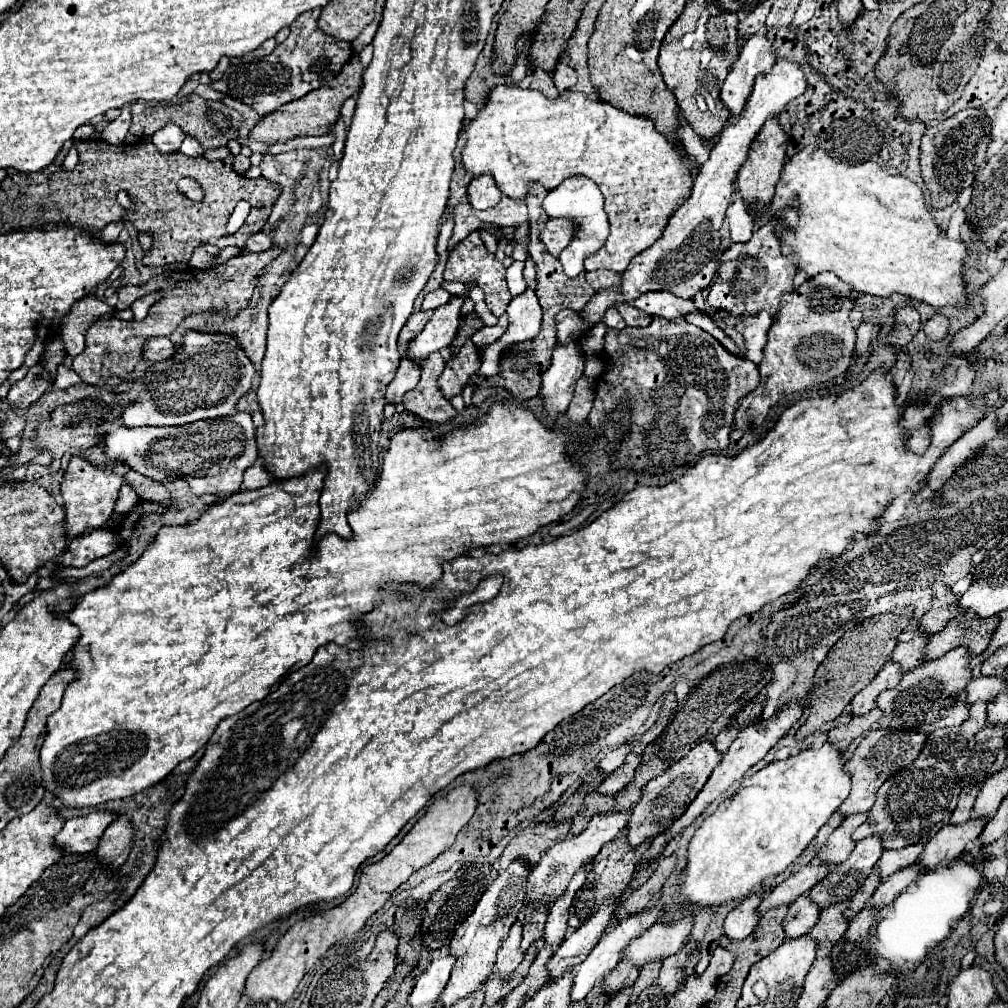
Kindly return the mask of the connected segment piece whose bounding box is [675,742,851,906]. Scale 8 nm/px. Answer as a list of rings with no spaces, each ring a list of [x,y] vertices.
[[[831,742],[819,748],[807,748],[797,756],[777,760],[755,772],[753,776],[741,780],[735,796],[719,804],[719,808],[703,820],[689,844],[687,868],[679,874],[679,884],[675,900],[689,900],[697,906],[721,906],[731,900],[745,898],[757,890],[765,878],[781,874],[789,864],[793,864],[809,842],[817,836],[819,828],[829,822],[837,812],[841,802],[849,796],[851,774],[845,772],[843,754]]]

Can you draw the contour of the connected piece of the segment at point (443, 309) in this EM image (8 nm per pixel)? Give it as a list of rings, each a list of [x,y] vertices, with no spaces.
[[[467,292],[461,296],[451,296],[451,300],[439,306],[419,336],[409,344],[409,358],[413,362],[423,362],[429,354],[447,348],[459,328],[461,306],[467,298]]]

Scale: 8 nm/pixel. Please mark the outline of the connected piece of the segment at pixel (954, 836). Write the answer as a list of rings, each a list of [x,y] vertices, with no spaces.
[[[971,818],[963,824],[949,824],[947,828],[939,830],[931,838],[931,842],[925,844],[925,850],[921,854],[921,864],[927,870],[933,870],[937,866],[947,866],[955,858],[959,858],[967,844],[979,838],[989,818]]]

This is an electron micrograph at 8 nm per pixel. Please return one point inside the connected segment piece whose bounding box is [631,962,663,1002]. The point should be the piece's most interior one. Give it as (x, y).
(649, 972)

